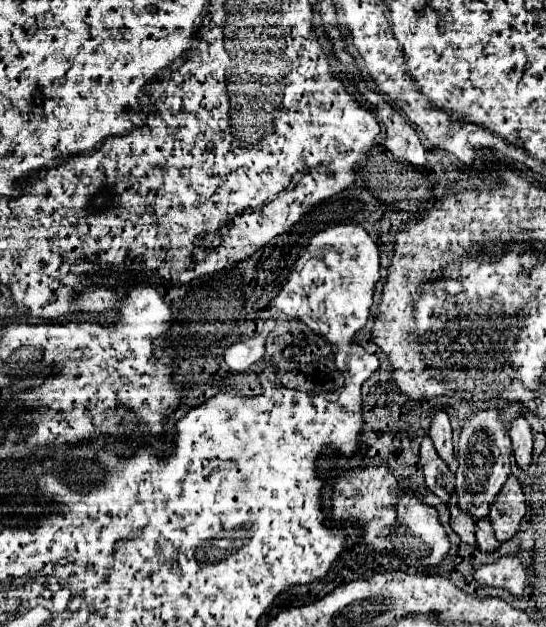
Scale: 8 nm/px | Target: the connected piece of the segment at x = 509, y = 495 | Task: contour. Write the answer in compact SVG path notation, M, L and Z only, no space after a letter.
M514 474L508 476L506 484L498 492L496 500L490 504L490 522L496 534L498 542L508 540L512 534L518 532L518 524L522 516L526 514L526 504L524 504L524 492Z

